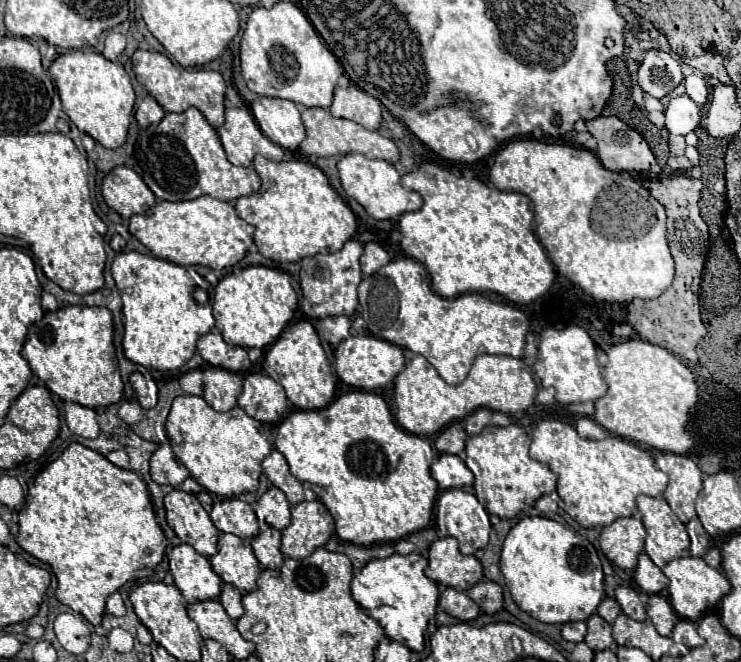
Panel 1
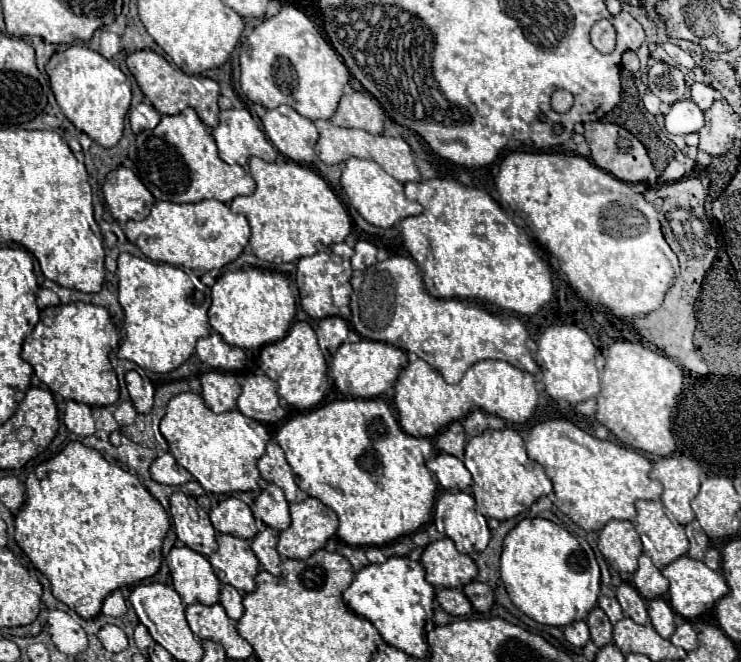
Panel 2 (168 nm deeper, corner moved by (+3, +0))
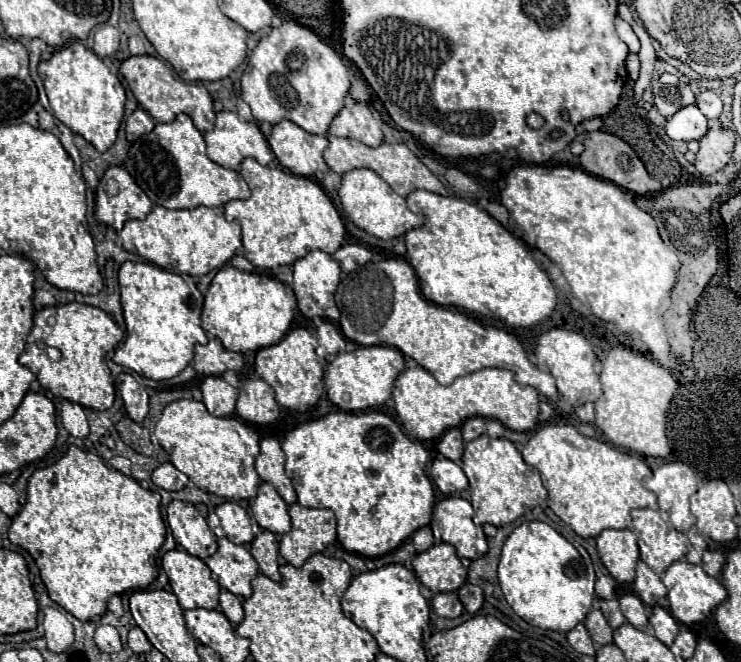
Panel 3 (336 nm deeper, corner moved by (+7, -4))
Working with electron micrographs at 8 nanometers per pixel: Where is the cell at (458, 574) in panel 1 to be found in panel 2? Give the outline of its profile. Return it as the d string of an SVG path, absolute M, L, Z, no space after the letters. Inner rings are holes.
M441 538L425 546L421 554L425 566L425 578L433 586L441 588L463 588L477 576L475 562L461 554L451 538Z

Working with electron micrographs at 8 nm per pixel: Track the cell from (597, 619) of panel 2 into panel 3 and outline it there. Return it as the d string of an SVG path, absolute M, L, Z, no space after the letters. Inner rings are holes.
M593 608L593 610L587 614L587 618L585 618L585 628L589 630L589 634L591 634L591 638L593 638L595 644L605 646L605 644L611 644L611 642L613 642L613 630L611 630L611 626L607 624L607 620L603 618L601 610Z

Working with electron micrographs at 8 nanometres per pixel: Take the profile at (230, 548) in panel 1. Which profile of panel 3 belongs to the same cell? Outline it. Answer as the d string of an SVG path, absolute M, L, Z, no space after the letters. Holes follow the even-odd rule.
M219 538L219 548L209 558L207 566L211 570L211 578L219 582L221 588L243 598L251 596L251 580L259 574L259 566L245 546Z

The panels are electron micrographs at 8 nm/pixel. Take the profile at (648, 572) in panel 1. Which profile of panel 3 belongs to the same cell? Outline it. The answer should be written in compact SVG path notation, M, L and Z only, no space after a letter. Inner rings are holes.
M637 562L637 578L635 578L635 594L645 602L651 604L651 608L663 598L667 596L667 588L661 582L661 578L645 564L645 562Z

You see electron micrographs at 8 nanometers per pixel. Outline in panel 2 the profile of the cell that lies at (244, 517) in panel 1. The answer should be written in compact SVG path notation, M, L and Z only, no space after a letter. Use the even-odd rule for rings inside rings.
M227 498L219 502L211 510L209 518L217 532L231 534L237 538L253 538L257 534L257 526L255 526L251 508L237 498Z

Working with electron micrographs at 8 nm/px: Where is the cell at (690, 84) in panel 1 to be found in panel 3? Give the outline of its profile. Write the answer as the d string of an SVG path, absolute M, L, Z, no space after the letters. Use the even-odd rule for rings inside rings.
M703 90L701 94L697 94L697 108L711 120L711 118L719 118L719 114L723 110L723 104L721 104L717 94L713 94L709 90Z

